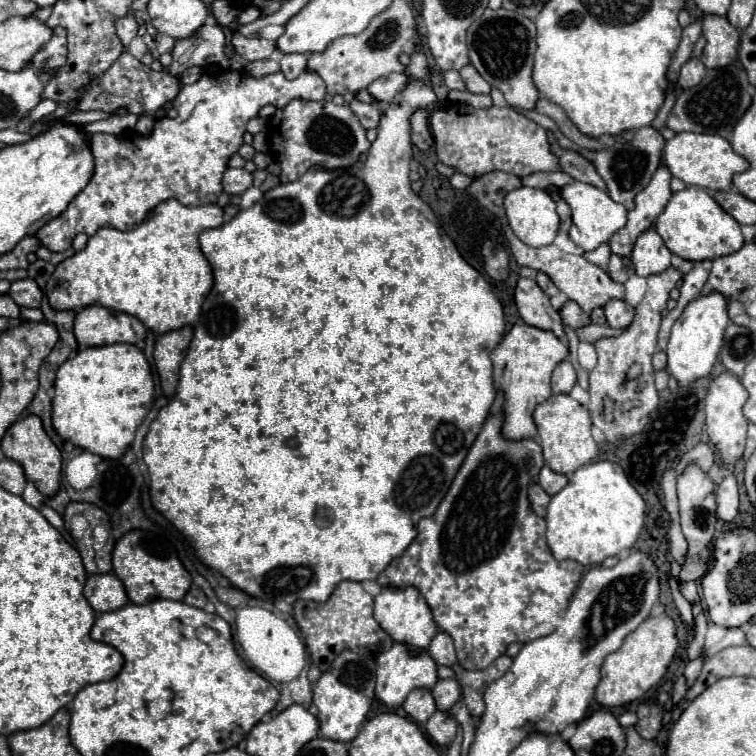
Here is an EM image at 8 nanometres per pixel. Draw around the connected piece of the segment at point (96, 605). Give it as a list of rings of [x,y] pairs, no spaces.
[[[114,573],[90,575],[84,585],[84,595],[96,613],[108,613],[128,603],[124,585]]]

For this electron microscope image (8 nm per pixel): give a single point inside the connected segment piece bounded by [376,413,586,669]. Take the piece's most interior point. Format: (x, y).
(489, 579)

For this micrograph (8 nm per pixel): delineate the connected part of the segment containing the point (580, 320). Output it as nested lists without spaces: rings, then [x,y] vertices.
[[[568,301],[568,303],[564,305],[564,309],[560,311],[560,315],[562,315],[564,325],[570,325],[570,327],[574,327],[574,329],[592,323],[590,317],[588,317],[588,315],[586,315],[574,301]]]

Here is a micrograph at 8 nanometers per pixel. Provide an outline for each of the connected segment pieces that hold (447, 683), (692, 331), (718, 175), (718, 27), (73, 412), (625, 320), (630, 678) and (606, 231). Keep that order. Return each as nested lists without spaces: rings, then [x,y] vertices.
[[[440,679],[432,689],[432,697],[438,711],[450,711],[452,705],[460,699],[460,685],[456,679]]]
[[[712,293],[712,297],[698,297],[684,309],[680,319],[672,327],[672,335],[670,335],[668,349],[666,349],[668,371],[678,381],[680,387],[688,387],[696,379],[710,375],[710,371],[718,359],[724,329],[728,323],[730,323],[730,317],[726,311],[726,301],[724,301],[724,297],[720,297],[720,293]]]
[[[692,131],[678,133],[666,141],[664,161],[672,171],[672,175],[682,179],[686,185],[704,187],[710,191],[730,191],[732,177],[748,169],[748,161],[740,157],[724,137],[710,133],[692,133]]]
[[[706,15],[704,37],[706,37],[706,47],[702,51],[700,61],[704,61],[708,69],[730,65],[736,59],[738,45],[740,45],[740,31],[732,27],[726,17]]]
[[[104,345],[104,347],[84,347],[76,351],[68,361],[64,361],[64,365],[60,365],[56,373],[54,389],[56,395],[52,399],[52,425],[56,433],[84,451],[96,453],[104,459],[120,459],[134,441],[138,425],[152,409],[154,381],[150,365],[138,347]]]
[[[622,299],[608,301],[604,305],[604,313],[606,313],[608,325],[610,327],[616,327],[616,329],[626,329],[632,323],[632,319],[634,319],[634,307],[630,307]]]
[[[668,615],[648,617],[636,631],[632,631],[624,639],[618,651],[610,653],[604,659],[602,681],[596,689],[596,701],[604,707],[618,707],[642,697],[648,689],[652,689],[664,677],[664,673],[668,671],[668,665],[674,659],[674,653],[678,649],[676,631],[678,631],[676,623]]]
[[[574,181],[570,185],[564,185],[560,189],[560,193],[562,193],[562,197],[566,199],[566,203],[572,209],[572,227],[570,227],[568,235],[584,251],[592,251],[598,245],[606,243],[618,229],[622,229],[626,225],[626,213],[628,213],[626,207],[616,203],[616,201],[612,201],[606,191],[600,191],[594,185],[588,185],[588,183],[582,183],[582,181]]]

